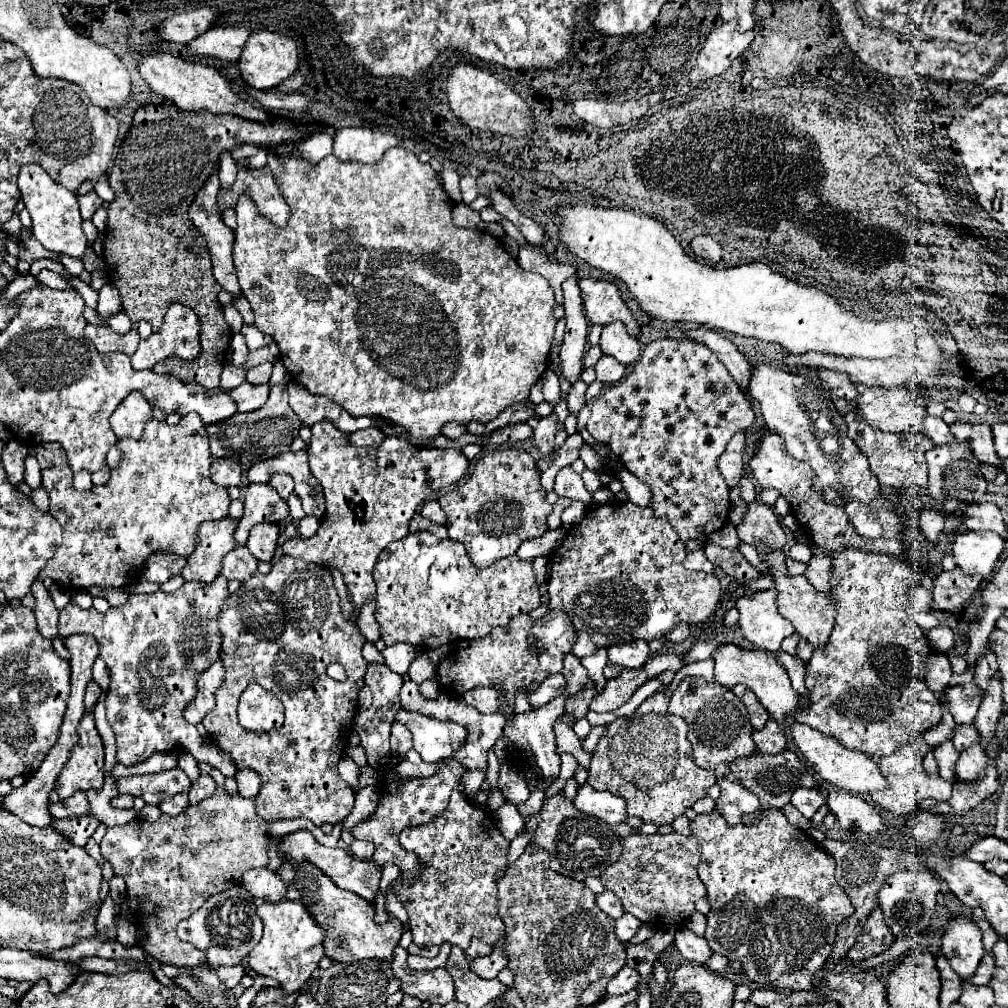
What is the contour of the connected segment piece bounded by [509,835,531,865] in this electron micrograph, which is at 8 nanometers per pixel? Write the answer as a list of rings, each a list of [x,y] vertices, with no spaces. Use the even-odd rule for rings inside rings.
[[[521,835],[521,837],[515,837],[513,841],[511,841],[511,851],[509,851],[509,865],[525,851],[525,847],[527,847],[527,843],[529,843],[531,839],[525,839],[525,835]]]

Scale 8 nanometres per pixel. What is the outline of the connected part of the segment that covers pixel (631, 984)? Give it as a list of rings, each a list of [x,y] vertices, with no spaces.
[[[623,967],[609,983],[607,983],[607,995],[625,995],[627,991],[637,987],[637,981],[641,979],[641,975],[631,969],[631,967]]]

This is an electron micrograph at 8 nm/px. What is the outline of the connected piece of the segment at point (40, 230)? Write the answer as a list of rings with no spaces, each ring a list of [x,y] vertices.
[[[39,165],[21,167],[19,191],[21,191],[21,201],[25,203],[33,219],[33,237],[49,251],[71,255],[71,257],[83,257],[87,239],[81,229],[81,215],[77,211],[79,205],[75,193],[67,191],[57,181],[53,181]]]

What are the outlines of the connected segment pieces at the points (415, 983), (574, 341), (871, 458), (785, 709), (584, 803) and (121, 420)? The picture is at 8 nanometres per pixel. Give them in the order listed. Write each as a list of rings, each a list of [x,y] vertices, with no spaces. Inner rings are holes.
[[[399,945],[393,949],[391,967],[401,979],[403,993],[439,1005],[445,1005],[455,999],[453,977],[445,967],[424,972],[413,971],[407,967],[407,951]],[[445,979],[447,979],[447,999],[445,999]]]
[[[577,275],[563,281],[563,309],[565,309],[565,337],[561,345],[561,375],[575,383],[583,369],[585,345],[587,345],[587,319],[581,305],[581,293],[577,285]]]
[[[857,409],[847,411],[845,423],[849,429],[847,431],[849,439],[865,453],[869,467],[871,467],[871,473],[877,477],[877,481],[883,489],[907,487],[907,485],[927,487],[925,453],[935,447],[931,443],[931,439],[927,439],[923,433],[883,433],[883,431],[877,431],[873,427],[869,427],[869,423],[865,421],[865,415],[861,415],[861,411],[857,411]]]
[[[723,645],[713,653],[713,659],[715,659],[715,679],[717,679],[717,683],[721,683],[727,689],[731,689],[733,685],[749,687],[755,693],[755,697],[763,703],[763,707],[767,709],[771,719],[775,719],[777,723],[783,723],[793,711],[799,709],[801,695],[791,687],[785,667],[777,661],[777,657],[773,653],[757,651],[757,649],[755,651],[745,651],[737,645]]]
[[[587,783],[577,789],[577,797],[575,797],[573,805],[581,813],[593,815],[593,817],[605,821],[607,825],[619,825],[629,817],[625,799],[611,795],[607,791],[597,791]]]
[[[131,393],[111,415],[111,429],[117,439],[141,439],[147,421],[153,419],[153,409],[149,401],[139,393]]]

